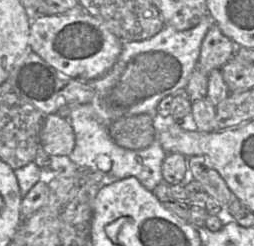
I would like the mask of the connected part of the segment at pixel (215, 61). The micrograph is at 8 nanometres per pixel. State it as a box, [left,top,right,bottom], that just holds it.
[197,22,236,75]

